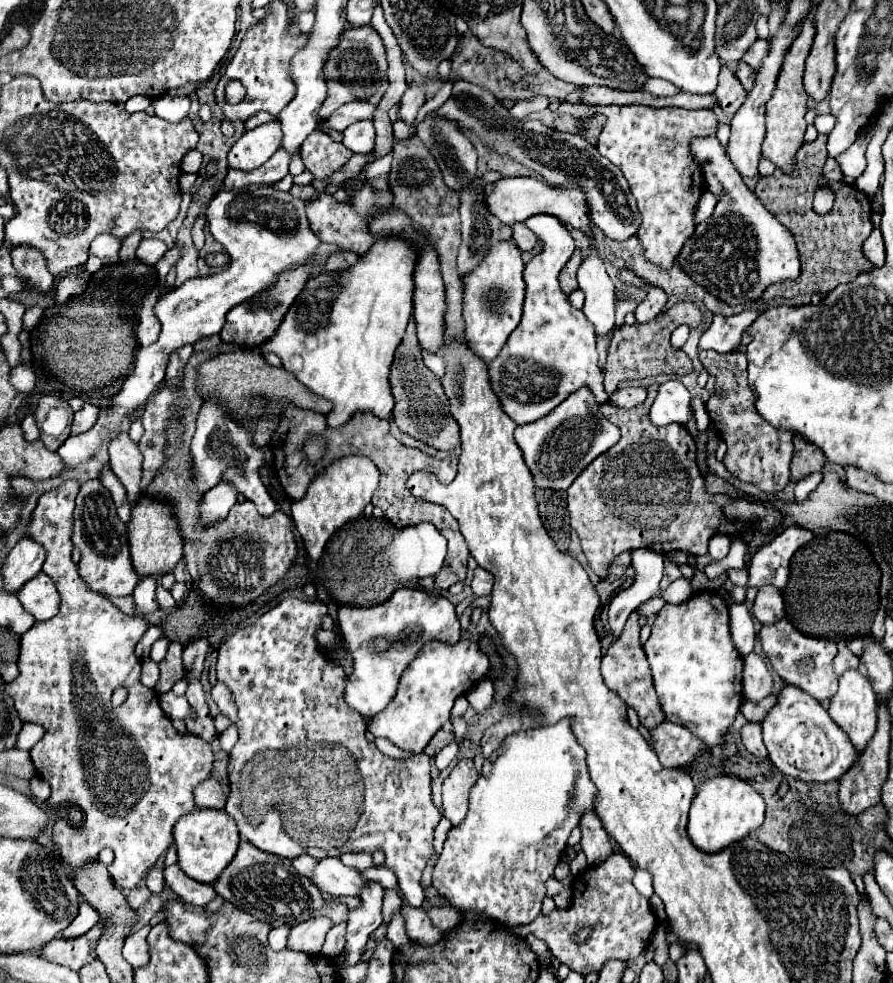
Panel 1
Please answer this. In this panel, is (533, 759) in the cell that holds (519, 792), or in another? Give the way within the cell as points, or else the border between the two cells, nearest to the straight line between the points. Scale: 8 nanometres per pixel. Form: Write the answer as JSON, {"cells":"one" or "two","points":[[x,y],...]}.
{"cells":"one","points":[[528,776]]}

